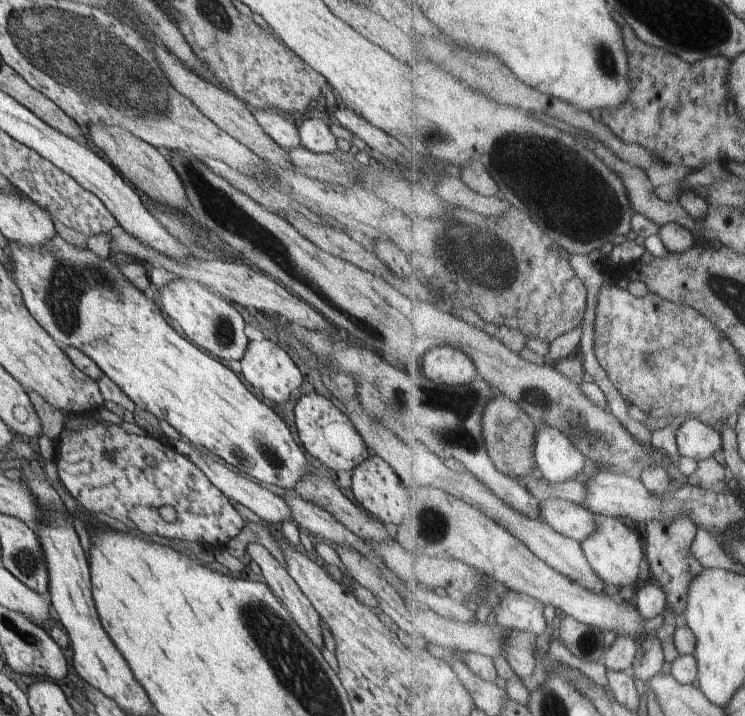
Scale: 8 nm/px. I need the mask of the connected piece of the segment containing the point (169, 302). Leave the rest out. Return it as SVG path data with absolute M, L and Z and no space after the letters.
M177 278L161 288L160 293L161 311L178 326L182 326L182 334L192 344L210 352L212 356L222 358L224 362L242 360L249 345L249 340L244 333L246 322L232 304L224 301L223 297L216 296L214 290L210 290L202 283L182 278Z

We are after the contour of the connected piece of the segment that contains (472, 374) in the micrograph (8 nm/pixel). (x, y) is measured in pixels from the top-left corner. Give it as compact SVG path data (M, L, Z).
M446 345L425 356L424 373L442 384L467 385L479 378L479 366L467 352Z

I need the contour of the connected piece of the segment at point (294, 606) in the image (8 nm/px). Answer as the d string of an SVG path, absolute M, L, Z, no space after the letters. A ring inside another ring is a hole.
M250 543L247 552L259 564L265 583L292 615L294 622L319 649L322 648L321 618L290 573L261 543Z

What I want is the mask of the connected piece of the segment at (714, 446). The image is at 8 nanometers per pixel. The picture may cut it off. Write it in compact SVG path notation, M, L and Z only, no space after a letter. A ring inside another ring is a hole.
M687 418L677 430L678 448L682 456L692 457L696 460L704 460L713 457L720 449L724 449L725 442L721 430L714 430L710 423L699 418Z

